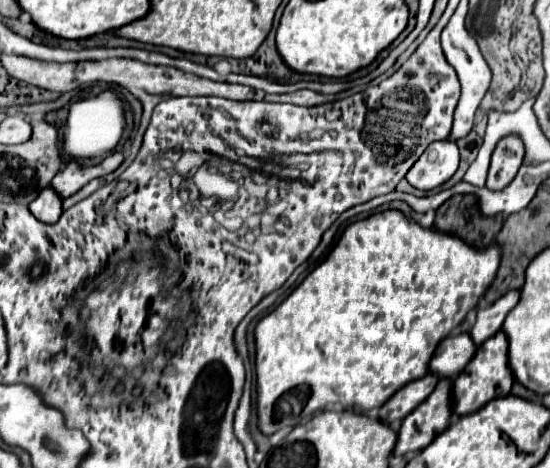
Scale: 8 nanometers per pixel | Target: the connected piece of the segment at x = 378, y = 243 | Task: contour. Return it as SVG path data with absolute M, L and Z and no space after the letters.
M397 209L379 211L367 219L361 219L349 225L343 231L341 239L331 249L331 253L305 277L305 281L277 309L265 315L255 329L259 429L265 435L273 435L281 427L295 427L295 425L307 423L317 409L323 409L325 405L331 405L331 403L341 403L343 407L359 405L363 411L373 411L373 409L379 409L403 385L427 375L427 359L431 359L431 351L435 351L435 343L443 341L449 333L459 329L467 313L479 305L479 299L487 293L487 289L491 287L499 271L499 259L501 259L501 247L497 243L491 243L489 247L483 247L483 249L475 249L453 233L443 233L433 227L421 227L419 223L411 223L407 215Z

